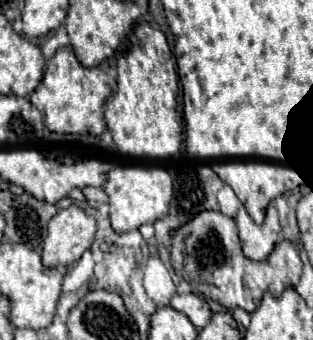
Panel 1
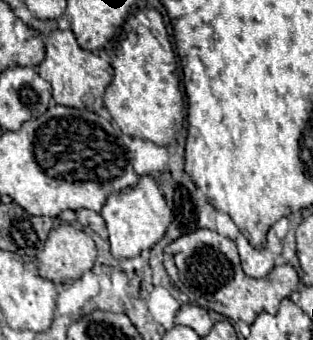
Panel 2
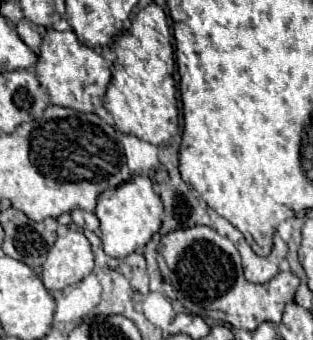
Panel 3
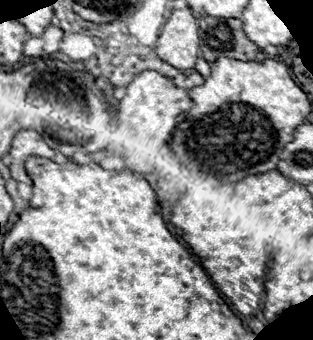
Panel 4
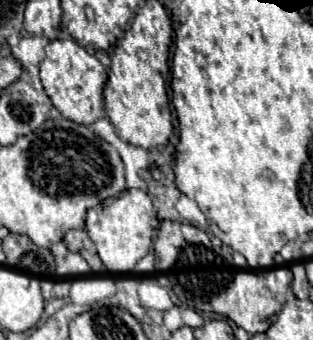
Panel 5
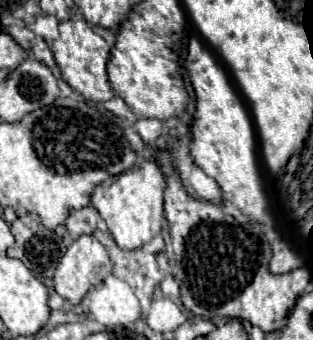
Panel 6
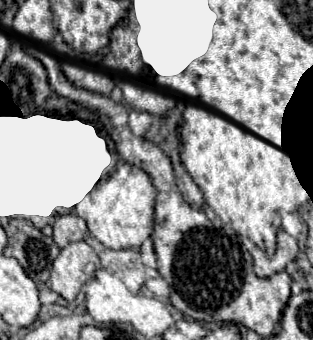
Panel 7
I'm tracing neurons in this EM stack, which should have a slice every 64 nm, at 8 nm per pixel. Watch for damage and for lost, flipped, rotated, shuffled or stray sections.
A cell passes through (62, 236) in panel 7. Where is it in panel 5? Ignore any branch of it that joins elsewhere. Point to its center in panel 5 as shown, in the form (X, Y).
(77, 240)

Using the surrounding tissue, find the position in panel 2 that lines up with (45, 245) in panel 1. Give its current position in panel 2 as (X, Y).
(41, 255)

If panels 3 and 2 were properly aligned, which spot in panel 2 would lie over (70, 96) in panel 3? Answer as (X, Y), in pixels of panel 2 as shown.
(72, 96)

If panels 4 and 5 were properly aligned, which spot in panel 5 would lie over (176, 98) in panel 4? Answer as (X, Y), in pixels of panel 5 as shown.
(102, 225)

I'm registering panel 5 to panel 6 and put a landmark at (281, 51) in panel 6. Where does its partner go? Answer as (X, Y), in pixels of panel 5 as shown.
(303, 64)

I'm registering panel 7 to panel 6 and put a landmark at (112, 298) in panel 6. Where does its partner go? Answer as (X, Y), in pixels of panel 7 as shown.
(100, 289)

